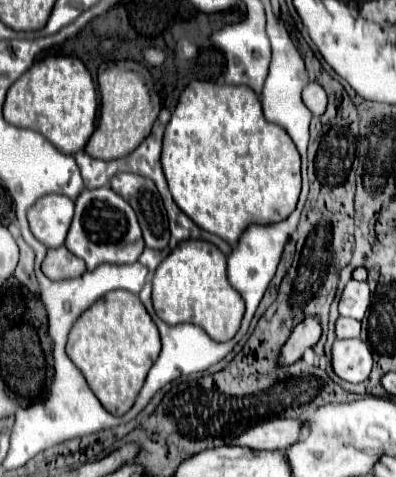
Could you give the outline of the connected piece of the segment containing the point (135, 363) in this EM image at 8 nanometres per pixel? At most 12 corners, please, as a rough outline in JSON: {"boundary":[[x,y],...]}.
{"boundary":[[111,291],[73,325],[69,359],[125,415],[161,351],[135,293]]}

